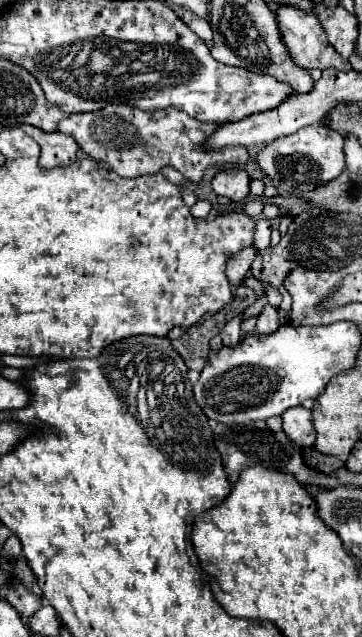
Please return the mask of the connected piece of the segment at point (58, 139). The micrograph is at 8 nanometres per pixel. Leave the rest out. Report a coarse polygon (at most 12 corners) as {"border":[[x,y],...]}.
{"border":[[36,126],[20,128],[40,144],[40,166],[68,166],[78,158],[78,144],[62,132]]}

